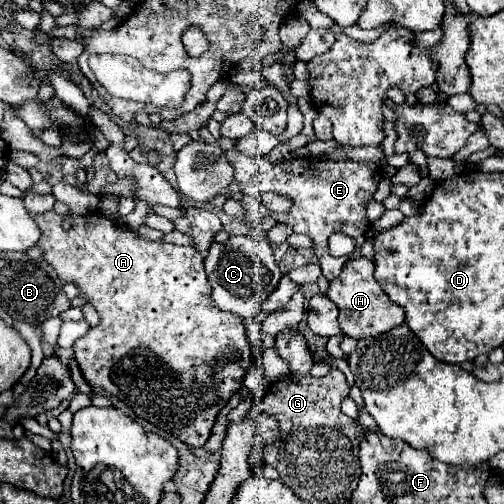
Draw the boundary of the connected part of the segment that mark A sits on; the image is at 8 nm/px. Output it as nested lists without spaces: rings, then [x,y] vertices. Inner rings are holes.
[[[94,210],[82,216],[76,214],[66,214],[60,216],[58,212],[44,212],[40,216],[32,216],[36,220],[36,224],[40,226],[40,240],[38,240],[38,248],[42,248],[42,258],[56,270],[56,274],[60,276],[60,280],[64,284],[76,284],[78,286],[78,294],[86,298],[88,304],[92,304],[96,308],[96,312],[100,314],[100,330],[88,330],[80,340],[76,340],[74,344],[74,358],[80,364],[80,370],[86,378],[86,382],[90,386],[98,386],[102,390],[106,390],[108,394],[116,396],[118,400],[126,402],[136,416],[148,420],[150,424],[154,424],[156,428],[162,428],[166,432],[170,432],[172,436],[176,436],[178,440],[182,440],[188,446],[204,446],[204,442],[210,436],[210,428],[214,426],[216,414],[222,410],[222,406],[230,400],[230,396],[234,392],[240,390],[242,380],[246,376],[246,372],[252,366],[252,350],[250,350],[250,342],[246,336],[246,326],[242,322],[240,316],[232,316],[232,312],[224,312],[220,308],[216,308],[216,304],[212,304],[212,288],[208,288],[208,276],[204,272],[204,258],[200,252],[196,252],[196,248],[192,246],[176,246],[176,244],[166,244],[166,242],[148,242],[144,238],[140,238],[136,232],[120,226],[116,220],[108,218],[106,214]],[[64,220],[70,220],[72,226],[68,230],[64,230]]]

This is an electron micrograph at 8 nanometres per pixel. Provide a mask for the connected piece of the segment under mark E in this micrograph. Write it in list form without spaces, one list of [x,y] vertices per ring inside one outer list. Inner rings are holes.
[[[228,150],[228,162],[234,166],[234,178],[240,182],[246,196],[260,198],[264,192],[276,192],[288,196],[294,204],[286,212],[276,212],[276,220],[288,224],[296,234],[308,234],[314,240],[314,254],[320,260],[322,276],[326,280],[336,280],[340,276],[348,258],[358,258],[360,248],[366,240],[366,230],[370,228],[366,218],[366,204],[372,200],[374,190],[380,180],[380,168],[376,164],[364,162],[322,162],[314,156],[290,158],[280,164],[270,164],[266,156],[244,156],[244,152]],[[332,232],[344,232],[356,238],[356,250],[344,258],[332,258],[328,254],[328,238]]]

